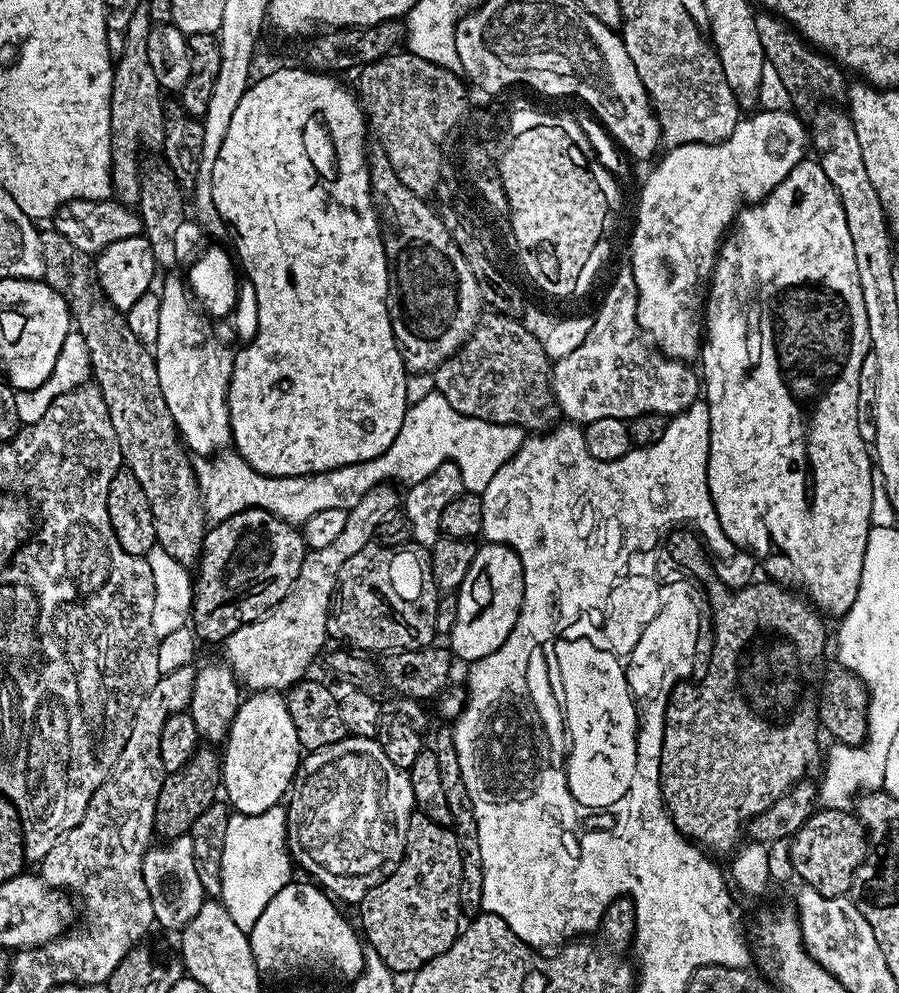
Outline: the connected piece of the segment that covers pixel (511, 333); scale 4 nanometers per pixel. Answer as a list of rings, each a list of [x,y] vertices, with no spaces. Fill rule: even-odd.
[[[491,310],[485,311],[481,315],[480,321],[474,326],[474,330],[470,334],[470,338],[462,345],[457,352],[451,356],[446,362],[442,362],[442,366],[438,366],[435,370],[435,379],[440,381],[434,384],[435,391],[442,394],[442,398],[446,398],[446,402],[450,402],[450,406],[454,406],[454,410],[458,410],[458,414],[467,416],[469,420],[481,420],[482,422],[490,422],[491,424],[513,424],[524,429],[528,434],[539,434],[547,432],[548,429],[556,427],[561,419],[562,413],[556,404],[556,399],[552,393],[552,364],[548,359],[546,350],[544,349],[544,341],[539,335],[524,336],[524,332],[520,329],[521,321],[510,316],[501,316],[498,312]]]

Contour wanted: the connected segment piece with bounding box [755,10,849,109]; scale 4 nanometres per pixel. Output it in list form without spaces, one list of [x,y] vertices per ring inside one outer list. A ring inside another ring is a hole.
[[[760,10],[755,13],[755,17],[758,39],[762,41],[764,59],[774,66],[774,70],[778,70],[792,103],[797,109],[808,107],[811,109],[812,100],[840,102],[847,97],[849,81],[844,80],[845,69],[841,68],[835,60],[829,58],[820,49],[812,47],[787,20],[783,20],[776,13]]]

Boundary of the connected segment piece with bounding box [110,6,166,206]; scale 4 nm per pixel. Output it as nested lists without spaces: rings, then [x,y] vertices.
[[[141,6],[134,10],[134,16],[130,18],[130,26],[126,26],[124,35],[124,49],[120,56],[115,57],[112,69],[112,89],[110,90],[110,130],[112,131],[112,191],[115,199],[121,204],[136,206],[140,203],[140,177],[142,175],[142,163],[138,156],[140,139],[144,132],[159,133],[164,127],[166,111],[160,105],[162,89],[154,70],[150,66],[150,57],[146,51],[146,38],[152,29],[153,22],[148,16],[147,7]]]

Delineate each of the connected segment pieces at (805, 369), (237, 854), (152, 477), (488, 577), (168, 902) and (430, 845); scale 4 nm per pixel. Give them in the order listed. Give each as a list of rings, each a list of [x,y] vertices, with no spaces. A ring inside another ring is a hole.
[[[815,159],[801,160],[777,188],[756,205],[762,206],[762,210],[750,210],[747,206],[741,208],[740,215],[725,235],[716,255],[706,297],[706,331],[698,364],[702,369],[702,392],[710,414],[708,493],[714,502],[718,522],[722,522],[722,530],[726,530],[726,538],[730,538],[737,549],[751,552],[759,567],[763,571],[765,568],[775,583],[799,590],[825,617],[843,618],[850,606],[854,606],[854,598],[858,598],[862,558],[866,558],[866,538],[873,526],[874,456],[862,434],[858,434],[858,378],[862,374],[862,362],[870,355],[870,330],[866,327],[866,305],[862,303],[862,286],[858,283],[854,242],[846,227],[846,210],[842,210],[842,202],[834,186],[830,186],[830,178],[826,178],[822,166]]]
[[[283,803],[270,806],[262,814],[234,812],[226,826],[226,846],[222,846],[222,894],[224,909],[234,918],[238,930],[251,932],[270,898],[293,879],[294,861],[288,850],[288,809]]]
[[[55,230],[41,231],[40,245],[44,267],[42,279],[68,300],[75,331],[86,338],[91,379],[100,389],[106,410],[110,410],[110,423],[114,426],[114,434],[118,434],[120,459],[132,471],[134,478],[138,478],[146,494],[146,502],[150,502],[157,545],[180,564],[195,565],[200,558],[206,531],[204,501],[193,461],[188,461],[189,453],[180,439],[170,406],[166,406],[166,398],[162,398],[162,382],[158,382],[153,349],[143,344],[134,330],[130,330],[127,315],[104,299],[104,292],[96,280],[94,260],[89,253],[78,250],[74,242],[62,238],[62,234]]]
[[[481,543],[474,554],[474,562],[470,562],[470,570],[466,570],[466,578],[458,590],[457,600],[458,618],[450,635],[453,657],[457,661],[475,662],[486,658],[486,654],[494,654],[502,646],[502,642],[510,638],[524,601],[524,571],[518,554],[504,544]]]
[[[188,835],[179,836],[161,845],[161,848],[150,847],[142,862],[146,889],[150,894],[151,905],[154,906],[155,923],[164,928],[182,930],[206,899],[202,882],[198,882],[198,869],[194,867],[194,846],[190,846]]]
[[[418,810],[413,811],[410,826],[406,830],[404,857],[385,875],[378,886],[374,886],[360,900],[360,924],[367,947],[386,962],[394,974],[414,974],[426,962],[438,958],[455,941],[462,931],[462,909],[460,907],[460,883],[462,882],[462,854],[458,838],[453,829],[439,824]]]

